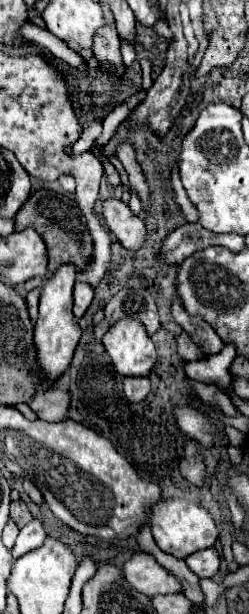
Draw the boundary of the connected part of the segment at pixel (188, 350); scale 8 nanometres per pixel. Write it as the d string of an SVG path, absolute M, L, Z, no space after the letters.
M188 333L178 335L176 337L176 343L178 343L178 357L182 361L194 361L194 359L204 359L206 357L200 349L196 349L196 343L190 341Z

